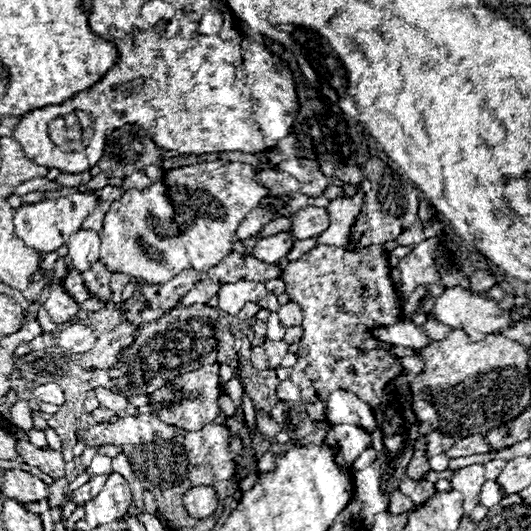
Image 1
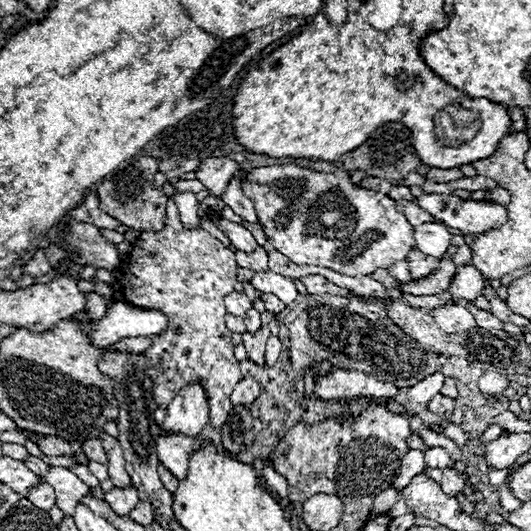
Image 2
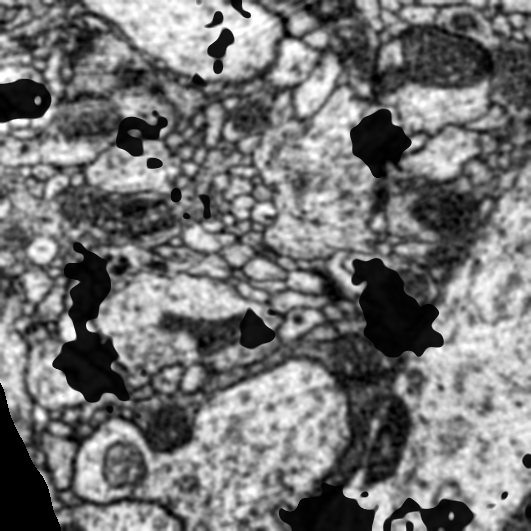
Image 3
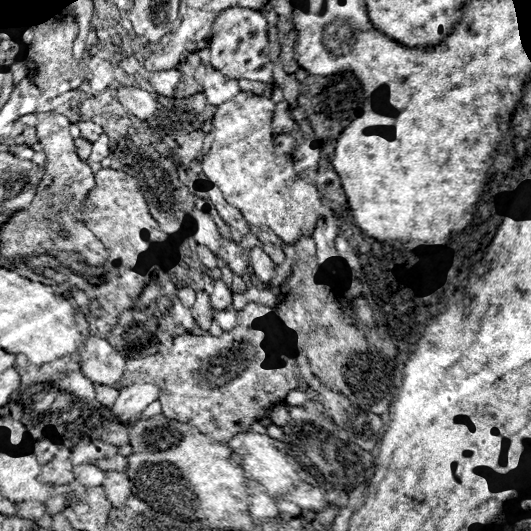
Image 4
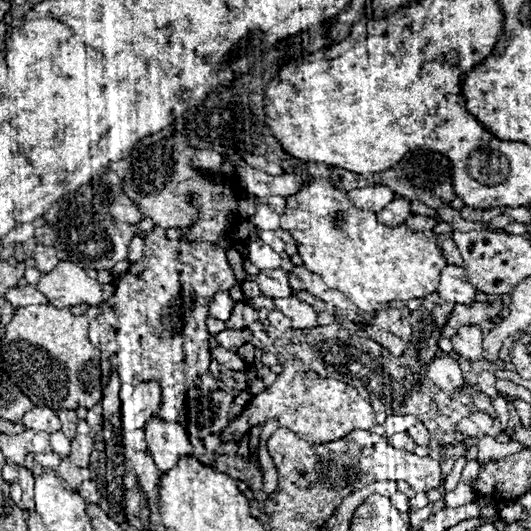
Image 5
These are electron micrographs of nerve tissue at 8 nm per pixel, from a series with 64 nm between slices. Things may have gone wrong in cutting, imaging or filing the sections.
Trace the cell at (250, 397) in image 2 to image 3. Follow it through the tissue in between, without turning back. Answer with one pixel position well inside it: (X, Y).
(248, 143)

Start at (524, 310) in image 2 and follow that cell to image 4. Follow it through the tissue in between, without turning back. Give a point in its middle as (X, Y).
(153, 10)

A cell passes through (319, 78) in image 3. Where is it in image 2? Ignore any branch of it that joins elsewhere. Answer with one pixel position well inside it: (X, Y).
(190, 412)

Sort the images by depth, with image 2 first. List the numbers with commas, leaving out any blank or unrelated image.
2, 1, 3, 5, 4

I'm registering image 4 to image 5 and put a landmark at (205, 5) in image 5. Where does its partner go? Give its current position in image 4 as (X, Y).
(520, 317)

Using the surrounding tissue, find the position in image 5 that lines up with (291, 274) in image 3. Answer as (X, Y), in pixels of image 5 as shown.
(239, 233)

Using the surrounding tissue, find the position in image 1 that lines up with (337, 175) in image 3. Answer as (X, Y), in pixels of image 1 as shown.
(364, 333)

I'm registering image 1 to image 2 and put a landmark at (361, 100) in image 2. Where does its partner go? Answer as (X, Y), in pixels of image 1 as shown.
(171, 103)

